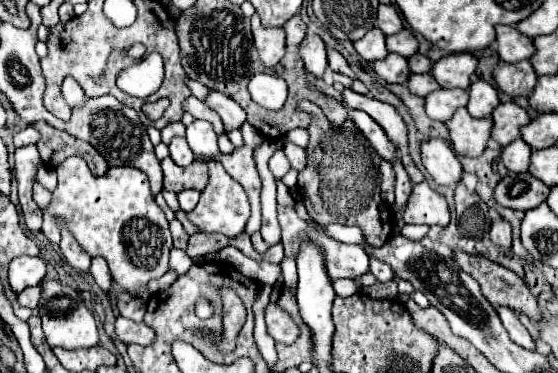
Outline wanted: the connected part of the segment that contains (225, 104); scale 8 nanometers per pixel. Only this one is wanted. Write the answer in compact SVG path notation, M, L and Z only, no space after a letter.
M209 90L207 98L203 102L221 116L225 130L241 128L241 124L245 122L245 110L233 98L229 98L227 94L221 94L217 90Z

